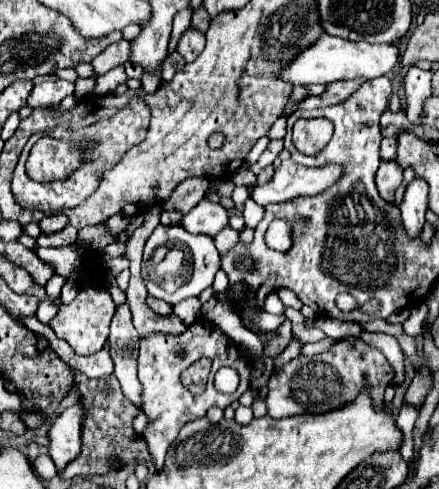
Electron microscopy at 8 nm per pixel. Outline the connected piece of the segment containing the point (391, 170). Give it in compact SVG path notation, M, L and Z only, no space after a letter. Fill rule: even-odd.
M384 160L376 174L376 186L384 200L394 200L396 190L402 186L402 166L396 160Z

